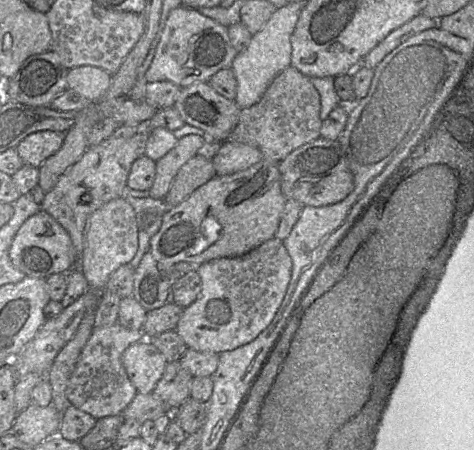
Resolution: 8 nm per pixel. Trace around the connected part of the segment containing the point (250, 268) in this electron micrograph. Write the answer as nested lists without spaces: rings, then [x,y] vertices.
[[[271,238],[253,250],[234,257],[219,257],[200,264],[202,290],[198,298],[184,308],[176,331],[188,348],[222,353],[252,341],[273,319],[286,293],[292,270],[291,257],[283,240]]]

